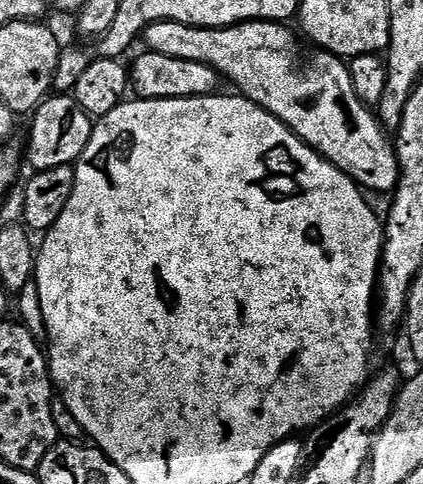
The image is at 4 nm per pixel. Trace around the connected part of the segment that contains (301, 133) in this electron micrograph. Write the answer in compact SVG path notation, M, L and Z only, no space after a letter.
M157 21L146 28L144 34L145 48L156 55L168 55L171 59L184 59L192 63L204 63L208 67L217 70L219 76L228 77L232 84L239 89L241 96L245 100L251 101L255 107L268 111L280 125L285 125L289 132L293 133L297 140L301 141L307 149L317 151L319 157L325 159L327 165L335 165L340 171L344 171L344 175L348 175L363 190L374 193L393 194L394 189L398 186L398 153L394 150L394 141L389 137L387 130L383 129L382 124L378 121L375 110L371 106L365 105L360 99L360 95L356 95L356 87L352 87L352 75L350 74L350 66L343 58L335 57L333 53L325 51L315 52L315 57L311 61L302 62L302 53L298 50L298 41L294 38L294 33L285 24L276 21L241 21L239 25L229 25L228 27L220 27L213 29L212 27L196 27L195 25L185 25L184 23L176 23L175 21Z

